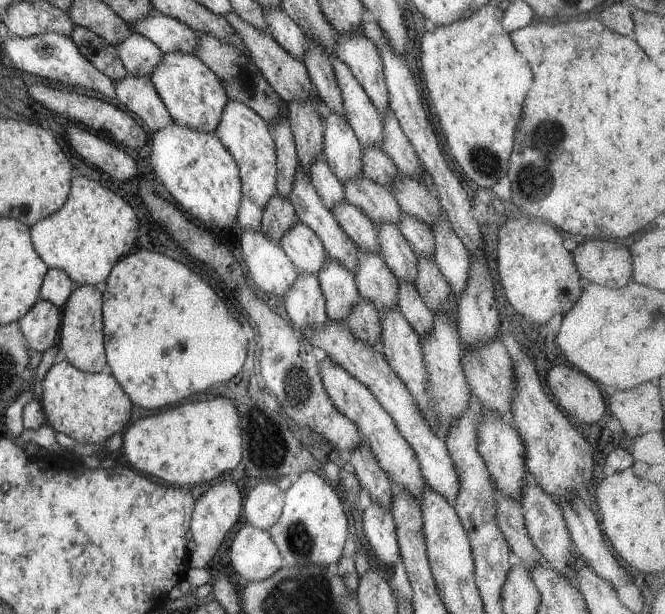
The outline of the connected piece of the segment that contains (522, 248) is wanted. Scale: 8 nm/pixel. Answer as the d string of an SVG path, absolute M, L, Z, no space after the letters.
M508 218L498 230L496 262L504 294L517 314L532 324L547 324L550 319L570 312L582 294L580 276L571 252L562 245L564 238L549 222Z

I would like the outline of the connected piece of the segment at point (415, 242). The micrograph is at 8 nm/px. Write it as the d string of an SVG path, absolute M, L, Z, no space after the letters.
M404 213L400 216L399 229L402 236L410 242L410 246L412 246L416 256L434 258L436 242L430 227L428 224L424 224L422 220L418 220L418 218L413 216L406 216Z

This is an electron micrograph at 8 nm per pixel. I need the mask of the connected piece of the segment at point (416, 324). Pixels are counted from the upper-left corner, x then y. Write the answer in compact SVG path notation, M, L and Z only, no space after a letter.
M398 281L398 307L420 338L428 336L434 328L435 314L424 304L418 289L410 282Z

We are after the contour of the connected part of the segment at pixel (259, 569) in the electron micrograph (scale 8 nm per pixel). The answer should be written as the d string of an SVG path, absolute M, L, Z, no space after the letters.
M244 525L234 536L230 558L238 578L249 582L262 582L284 566L277 544L265 530Z

